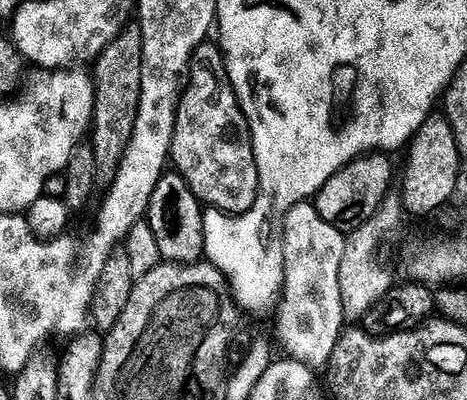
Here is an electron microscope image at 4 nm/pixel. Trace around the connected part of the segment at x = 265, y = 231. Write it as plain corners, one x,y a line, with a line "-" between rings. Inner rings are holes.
271,173
261,174
259,195
257,204
245,214
231,215
218,209
205,208
203,235
205,260
210,261
224,276
231,279
229,292
237,306
245,313
253,315
255,320
262,321
268,318
271,320
280,308
285,283
288,222
298,205
309,202
311,195
293,190
290,195
292,199
284,199
285,192
278,189

